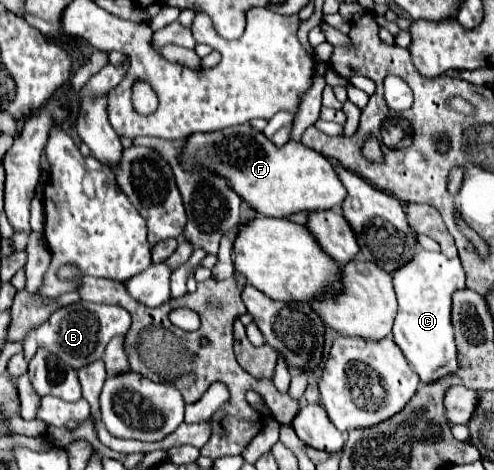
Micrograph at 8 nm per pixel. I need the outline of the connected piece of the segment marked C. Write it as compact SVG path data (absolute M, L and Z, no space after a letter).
M419 250L407 264L393 272L399 312L393 324L393 340L415 368L423 384L429 384L457 368L457 348L451 326L451 294L465 288L465 272L459 258L445 258L439 252Z

